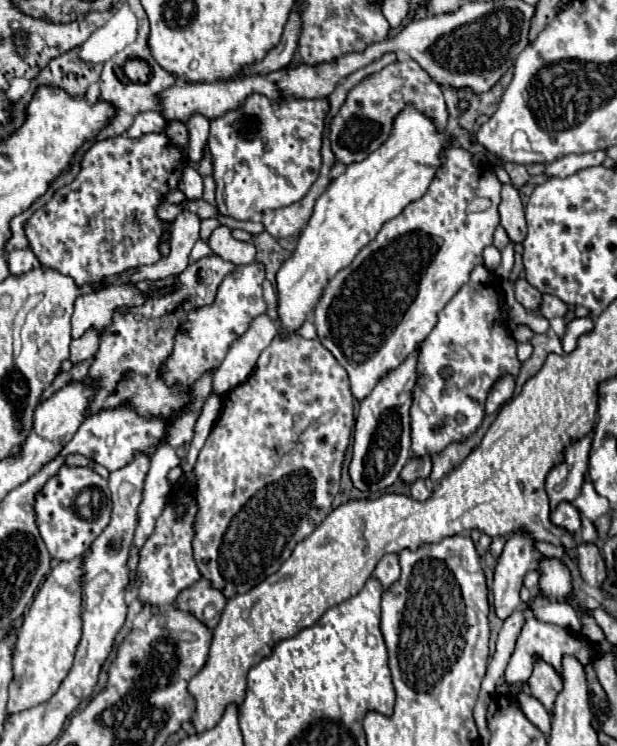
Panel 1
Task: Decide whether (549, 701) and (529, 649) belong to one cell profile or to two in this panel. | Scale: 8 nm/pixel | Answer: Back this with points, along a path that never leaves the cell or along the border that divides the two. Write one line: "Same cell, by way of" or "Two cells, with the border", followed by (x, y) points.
Two cells, with the border (530, 693), (530, 690), (528, 690), (528, 680), (531, 678), (536, 660), (543, 660), (551, 667), (554, 667), (555, 671), (560, 674)

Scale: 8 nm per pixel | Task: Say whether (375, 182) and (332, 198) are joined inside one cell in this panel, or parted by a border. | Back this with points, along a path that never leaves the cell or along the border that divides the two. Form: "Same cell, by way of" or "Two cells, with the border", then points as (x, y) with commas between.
Same cell, by way of (353, 187)

